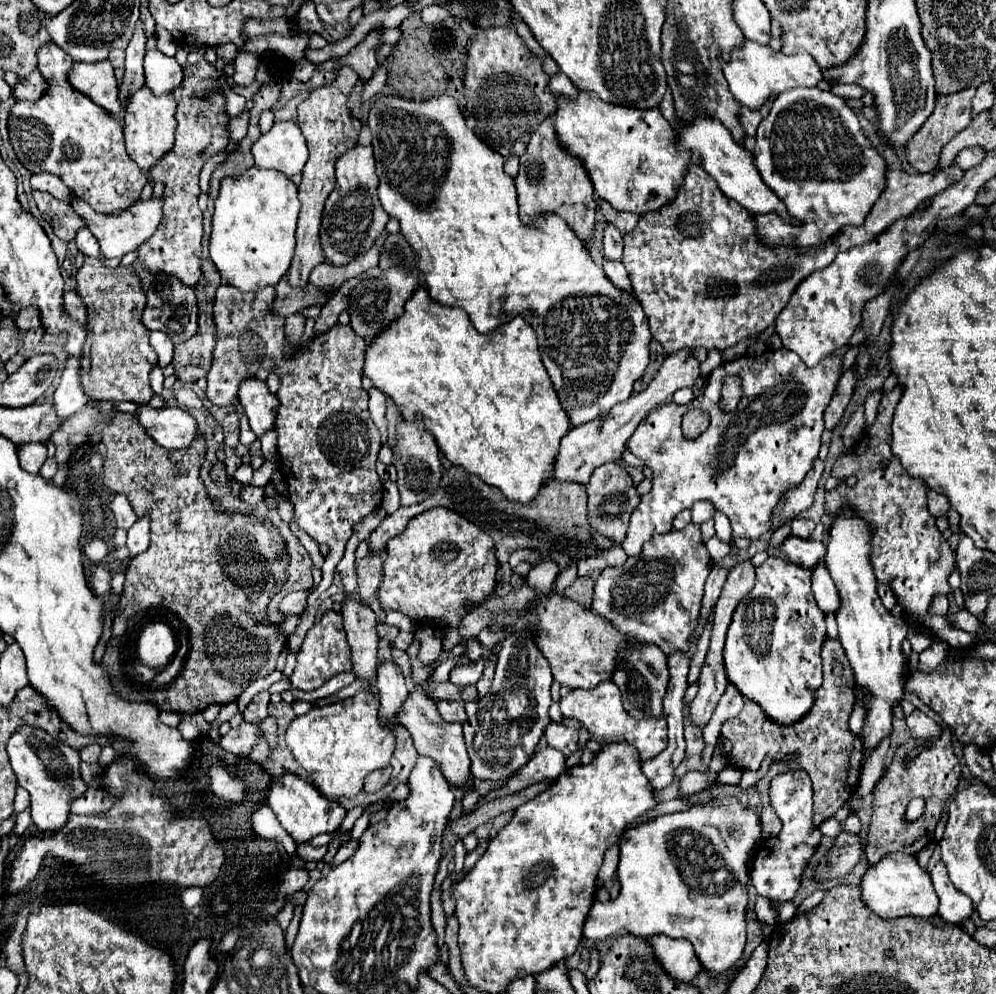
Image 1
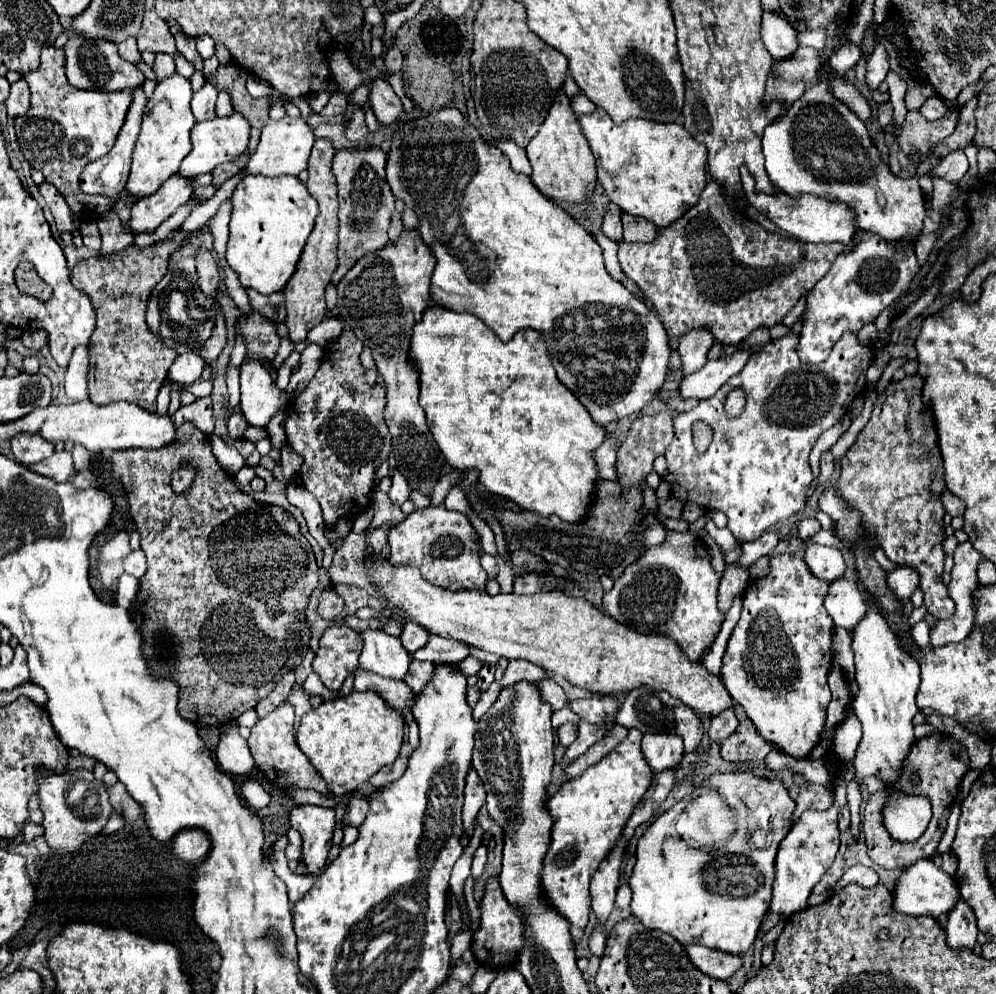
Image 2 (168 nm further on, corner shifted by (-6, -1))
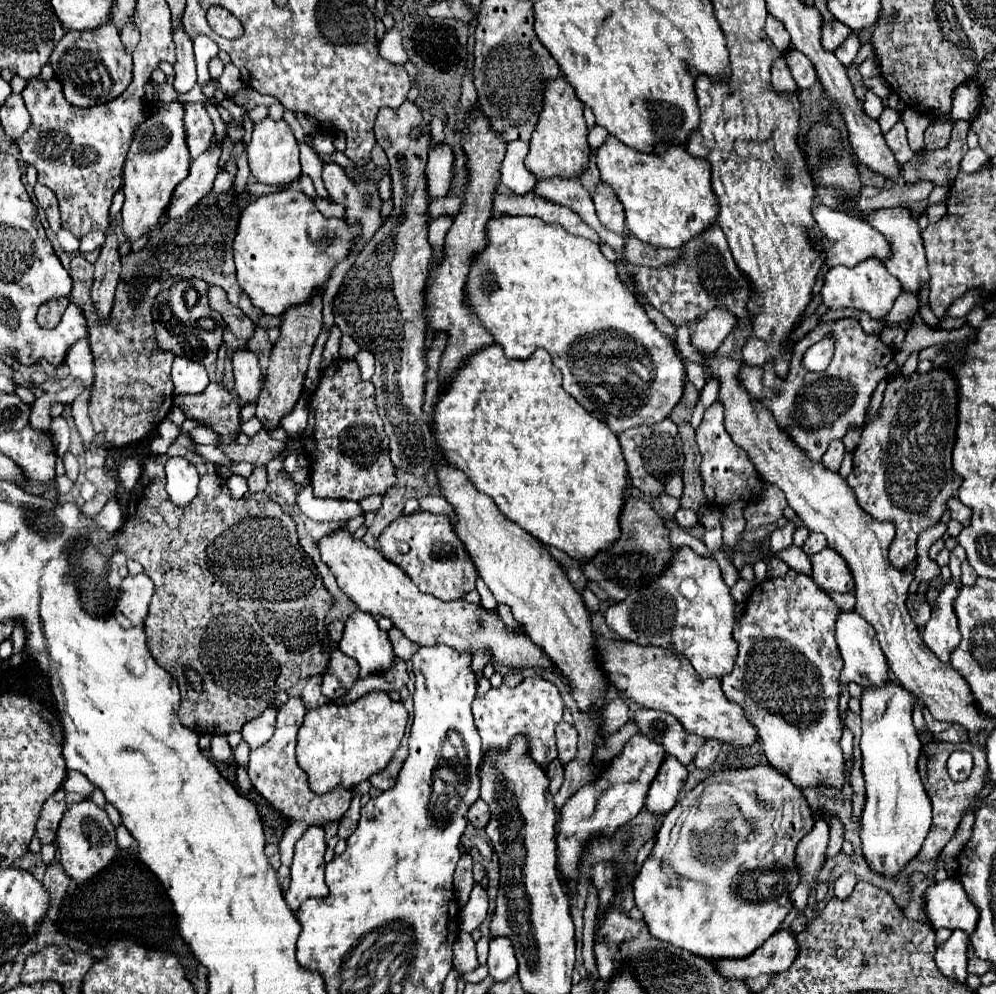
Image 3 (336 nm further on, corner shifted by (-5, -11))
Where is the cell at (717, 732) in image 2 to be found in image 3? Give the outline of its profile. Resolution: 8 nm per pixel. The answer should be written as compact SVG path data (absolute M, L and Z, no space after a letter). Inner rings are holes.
M708 739L702 747L700 747L700 751L696 753L696 759L694 759L694 765L696 767L710 767L716 758L718 757L718 751L722 749L722 743L718 741L718 739Z

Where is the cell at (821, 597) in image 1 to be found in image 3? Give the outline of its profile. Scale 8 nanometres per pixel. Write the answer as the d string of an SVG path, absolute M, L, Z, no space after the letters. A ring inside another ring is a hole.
M842 611L836 615L836 643L840 647L842 659L844 659L844 669L840 673L840 687L844 687L850 681L856 681L862 689L870 685L882 685L888 679L888 665L886 657L878 645L876 631L862 615L856 611Z

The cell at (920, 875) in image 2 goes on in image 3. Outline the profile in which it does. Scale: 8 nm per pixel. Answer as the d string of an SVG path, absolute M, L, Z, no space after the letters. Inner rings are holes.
M954 877L936 881L926 889L924 915L928 917L932 929L948 927L962 929L966 933L972 933L978 921L976 907L970 903L960 881Z

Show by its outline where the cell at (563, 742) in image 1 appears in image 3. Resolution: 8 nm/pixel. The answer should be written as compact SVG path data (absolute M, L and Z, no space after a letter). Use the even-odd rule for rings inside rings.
M560 721L558 727L556 727L556 741L558 741L558 759L566 765L576 755L578 733L576 733L574 725L570 725L566 721Z

